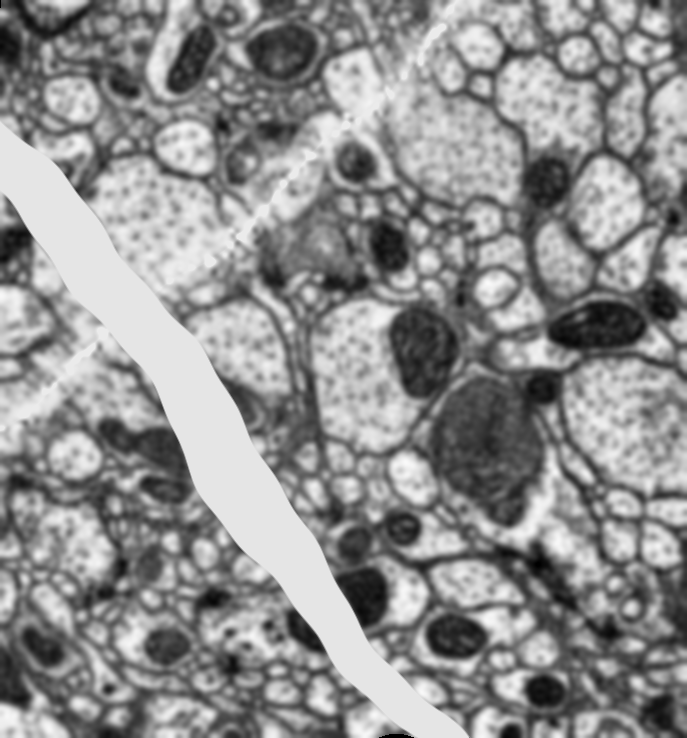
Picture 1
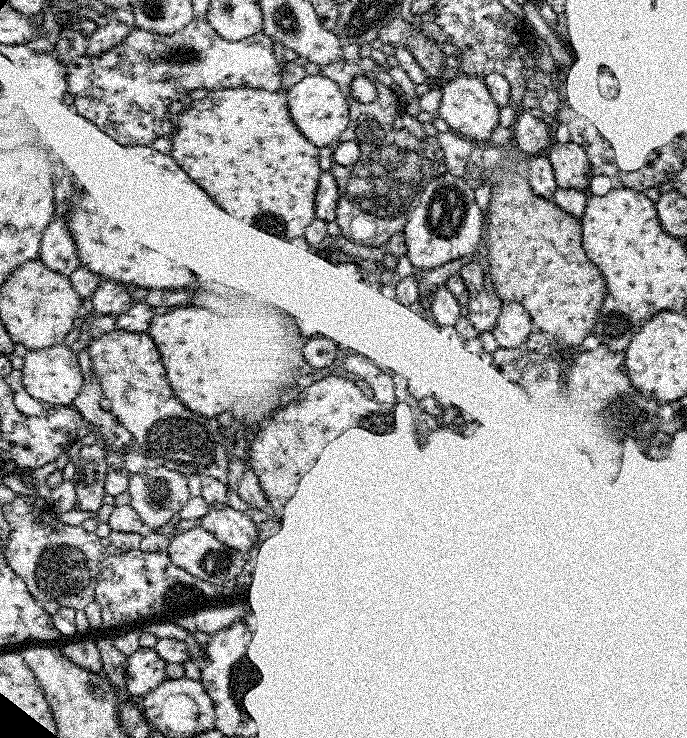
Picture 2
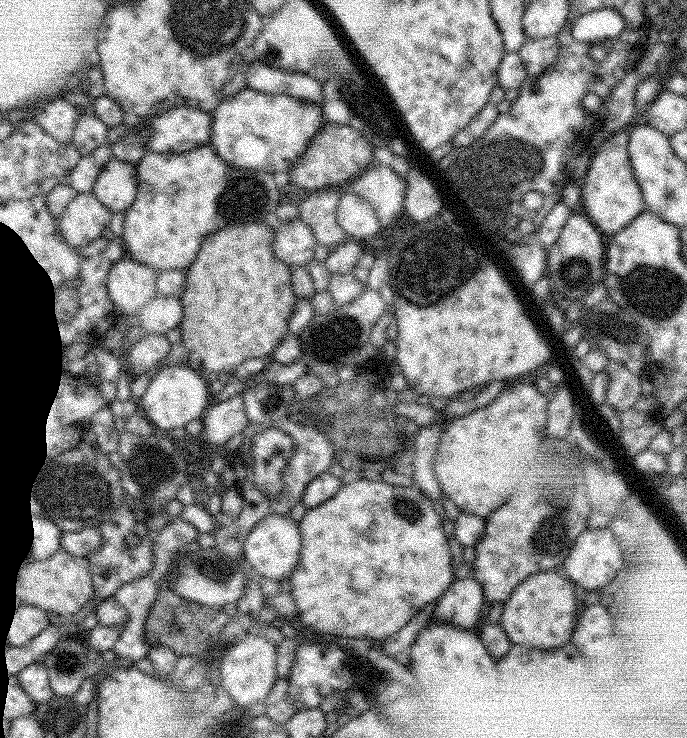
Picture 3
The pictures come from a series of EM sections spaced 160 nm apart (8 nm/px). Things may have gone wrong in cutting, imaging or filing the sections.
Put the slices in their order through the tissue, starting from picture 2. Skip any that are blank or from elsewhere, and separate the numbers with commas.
2, 1, 3

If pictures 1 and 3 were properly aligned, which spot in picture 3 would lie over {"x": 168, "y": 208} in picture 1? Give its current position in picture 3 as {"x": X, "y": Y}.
{"x": 331, "y": 550}

